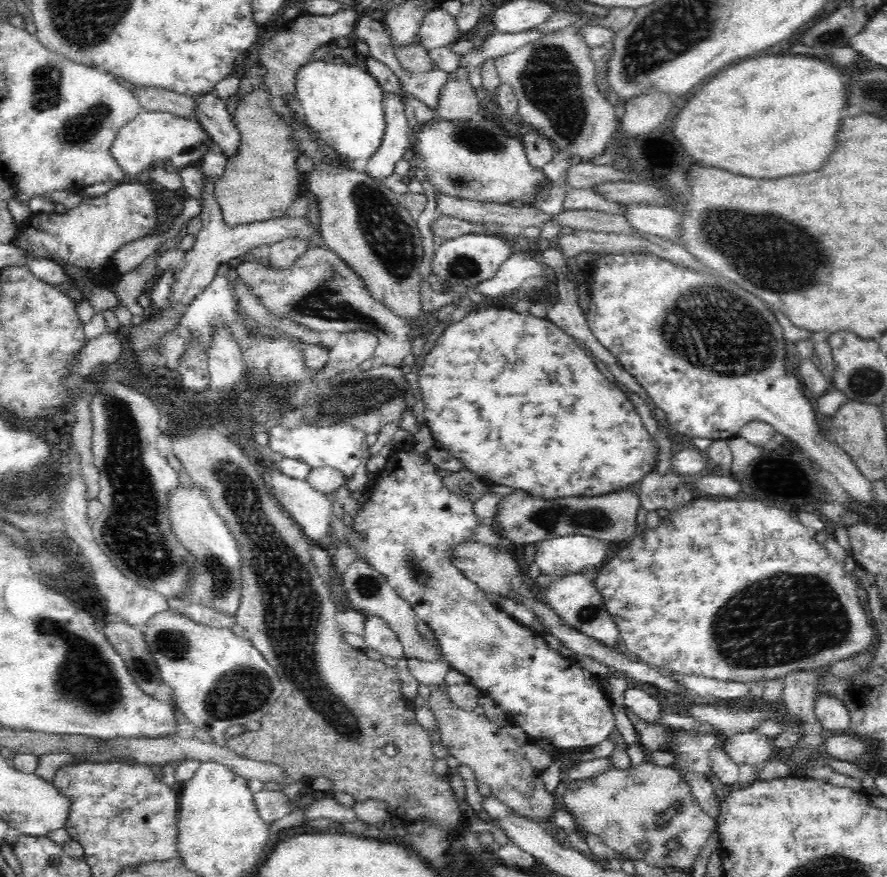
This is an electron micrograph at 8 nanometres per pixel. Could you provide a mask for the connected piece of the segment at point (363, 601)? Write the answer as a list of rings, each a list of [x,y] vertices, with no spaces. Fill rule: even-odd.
[[[357,559],[350,564],[350,568],[344,572],[340,579],[341,587],[346,590],[347,598],[351,604],[349,608],[360,611],[365,616],[376,615],[386,621],[391,630],[396,632],[400,643],[403,645],[404,656],[436,662],[444,657],[443,653],[432,642],[424,639],[416,627],[418,616],[409,602],[397,595],[397,592],[388,584],[386,577],[376,572],[368,563]]]

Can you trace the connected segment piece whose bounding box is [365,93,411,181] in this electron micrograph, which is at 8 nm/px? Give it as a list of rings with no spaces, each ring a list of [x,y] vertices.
[[[383,94],[384,119],[386,128],[380,142],[380,149],[365,166],[366,175],[374,179],[385,180],[394,172],[394,166],[403,160],[410,148],[411,137],[408,134],[408,118],[404,109],[404,101],[398,94]]]

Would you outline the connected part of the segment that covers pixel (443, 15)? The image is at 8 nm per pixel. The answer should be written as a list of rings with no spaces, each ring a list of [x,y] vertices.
[[[443,7],[430,9],[421,24],[417,43],[429,52],[436,48],[449,47],[459,39],[456,17]]]

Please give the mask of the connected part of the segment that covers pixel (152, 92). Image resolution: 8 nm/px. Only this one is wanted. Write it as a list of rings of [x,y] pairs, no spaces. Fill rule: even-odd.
[[[137,87],[134,91],[144,111],[169,112],[189,120],[199,120],[196,115],[196,103],[190,96],[156,87]]]

